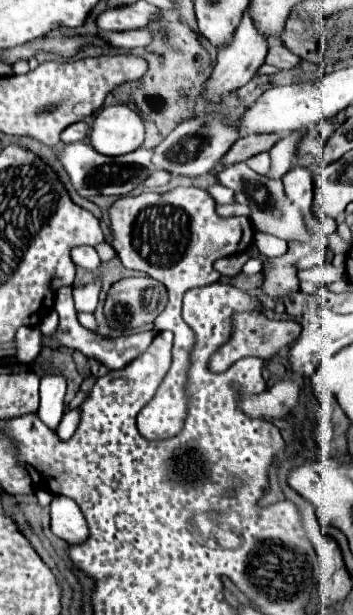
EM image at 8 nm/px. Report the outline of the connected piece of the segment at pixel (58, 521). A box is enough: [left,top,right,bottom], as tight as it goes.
[50,496,88,544]

